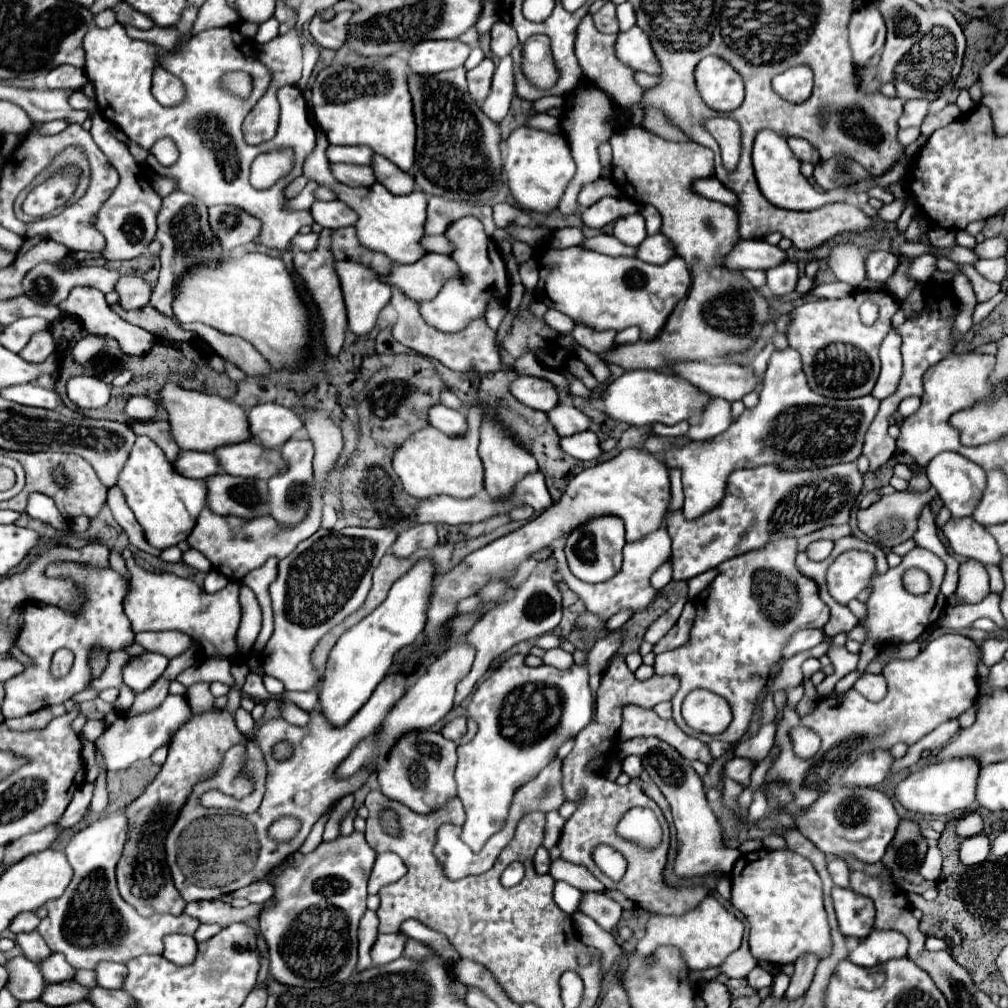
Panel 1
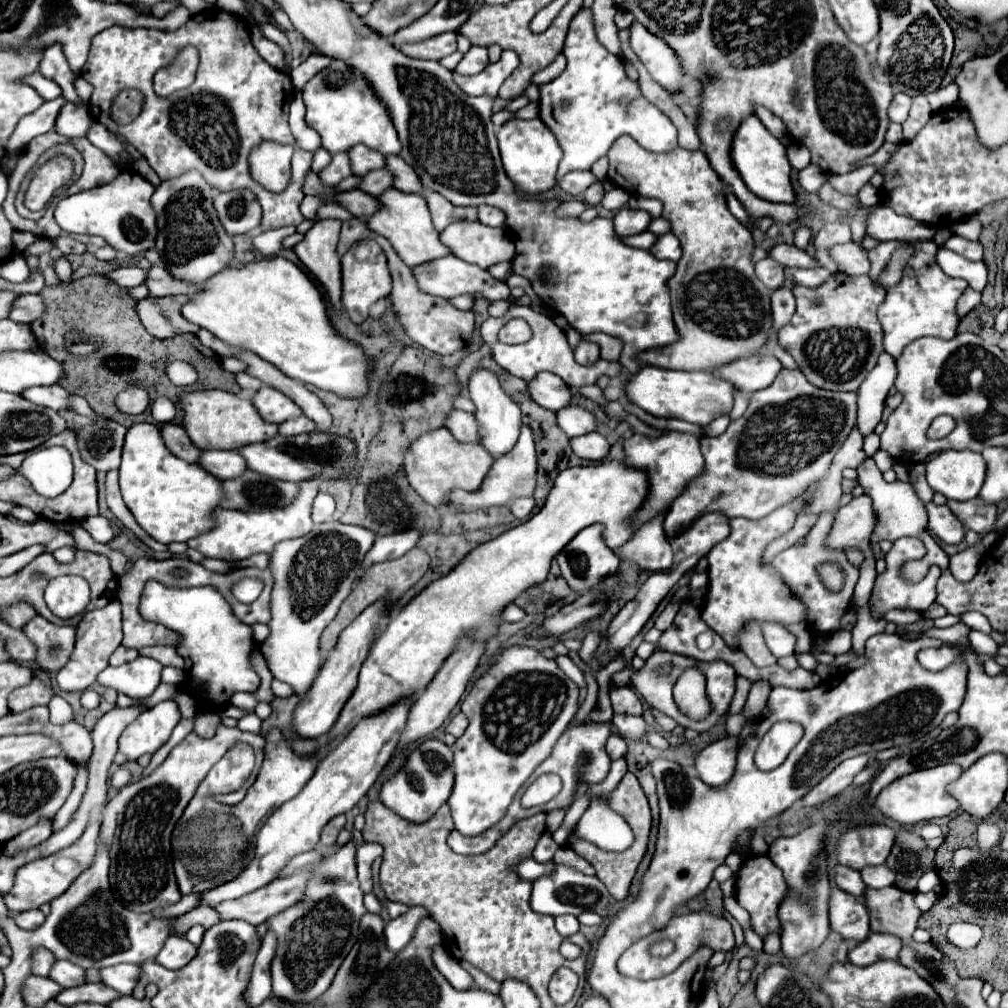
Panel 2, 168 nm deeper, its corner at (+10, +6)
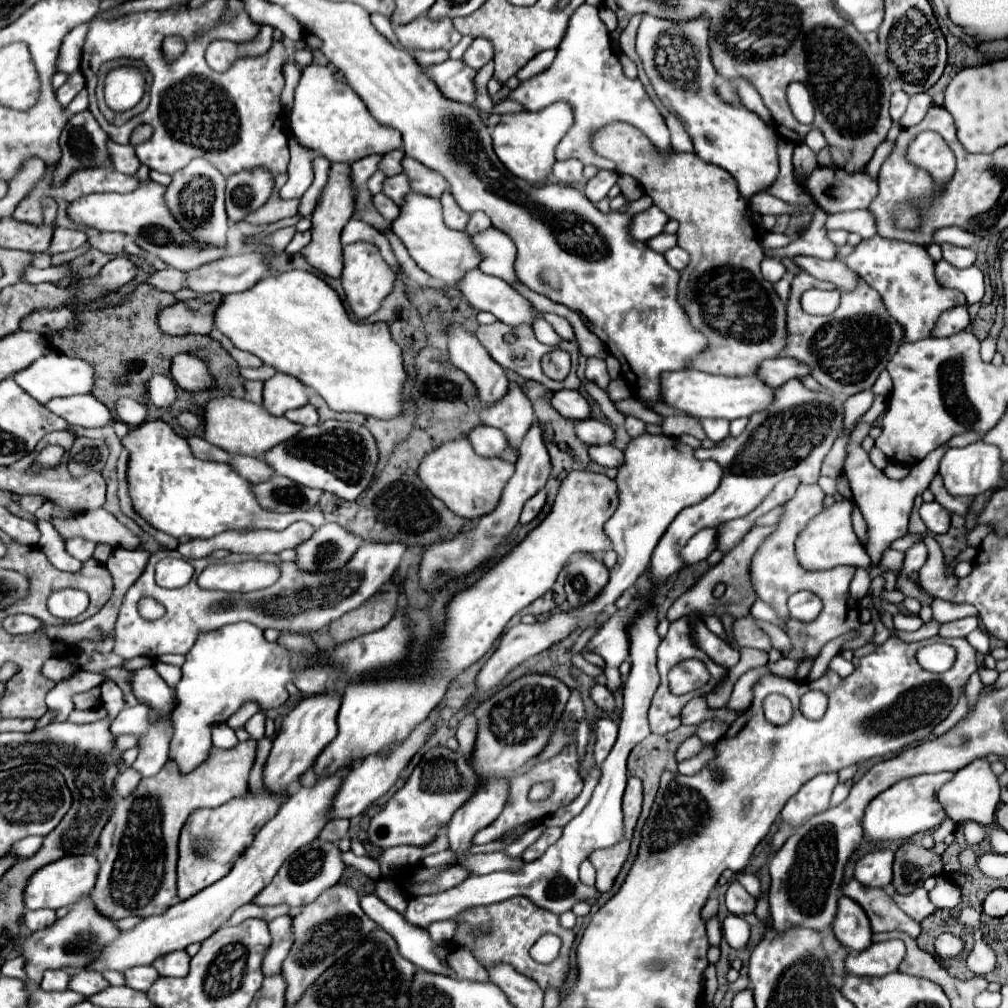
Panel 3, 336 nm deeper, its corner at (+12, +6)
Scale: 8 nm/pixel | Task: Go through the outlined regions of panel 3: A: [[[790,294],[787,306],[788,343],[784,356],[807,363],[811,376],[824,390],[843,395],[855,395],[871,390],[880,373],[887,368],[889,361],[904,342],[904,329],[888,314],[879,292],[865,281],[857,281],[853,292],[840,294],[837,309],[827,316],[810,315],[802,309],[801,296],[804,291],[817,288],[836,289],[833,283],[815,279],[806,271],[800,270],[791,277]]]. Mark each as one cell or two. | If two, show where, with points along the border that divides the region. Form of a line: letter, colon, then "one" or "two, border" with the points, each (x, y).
A: one

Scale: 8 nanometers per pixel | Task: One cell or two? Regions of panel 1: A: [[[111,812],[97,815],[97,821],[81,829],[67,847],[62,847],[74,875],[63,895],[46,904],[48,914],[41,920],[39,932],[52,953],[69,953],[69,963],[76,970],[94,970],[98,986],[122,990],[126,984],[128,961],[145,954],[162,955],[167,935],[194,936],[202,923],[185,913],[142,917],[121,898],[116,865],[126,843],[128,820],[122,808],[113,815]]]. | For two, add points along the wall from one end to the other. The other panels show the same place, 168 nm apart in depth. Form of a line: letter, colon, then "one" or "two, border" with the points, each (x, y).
A: two, border (125, 964), (114, 961), (102, 961), (94, 970)

